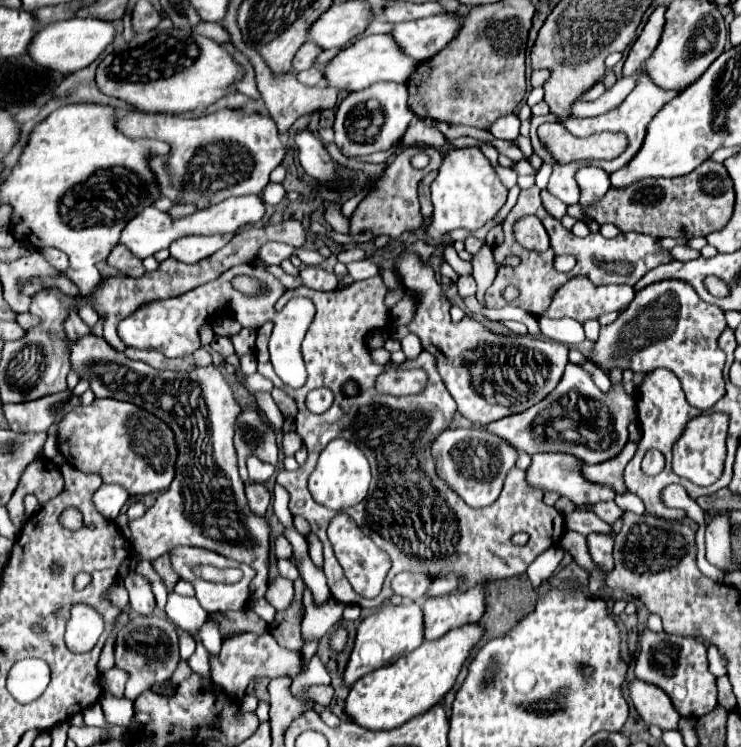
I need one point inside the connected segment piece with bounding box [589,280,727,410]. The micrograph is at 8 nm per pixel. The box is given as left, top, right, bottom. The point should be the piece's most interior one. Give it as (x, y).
(667, 325)

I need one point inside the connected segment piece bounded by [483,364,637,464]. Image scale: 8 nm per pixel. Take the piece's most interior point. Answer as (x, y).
(577, 418)

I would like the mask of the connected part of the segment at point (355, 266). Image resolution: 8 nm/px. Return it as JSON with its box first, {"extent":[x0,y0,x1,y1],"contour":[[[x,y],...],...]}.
{"extent":[347,260,375,280],"contour":[[[361,260],[361,262],[353,262],[353,264],[347,264],[347,270],[349,270],[349,274],[351,274],[355,280],[363,280],[363,278],[373,276],[375,262],[373,262],[373,260]]]}

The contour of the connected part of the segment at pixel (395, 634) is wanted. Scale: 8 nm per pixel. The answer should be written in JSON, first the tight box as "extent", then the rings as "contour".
{"extent":[343,604,423,686],"contour":[[[387,604],[379,608],[377,612],[365,616],[357,626],[355,644],[343,672],[343,684],[353,686],[365,674],[395,662],[403,654],[409,654],[421,642],[423,642],[423,622],[421,622],[421,608],[417,604],[401,604],[401,606]]]}

